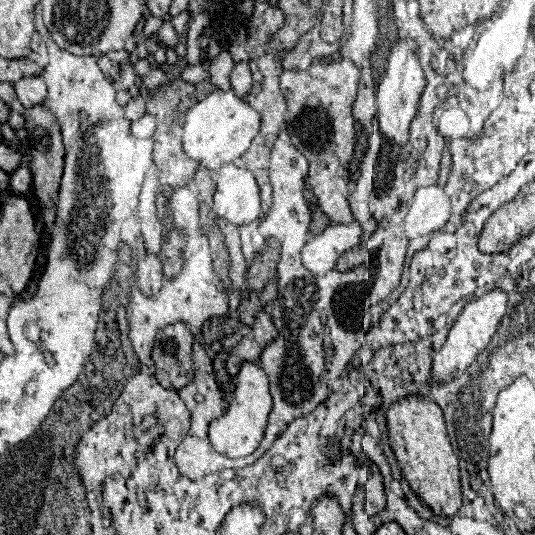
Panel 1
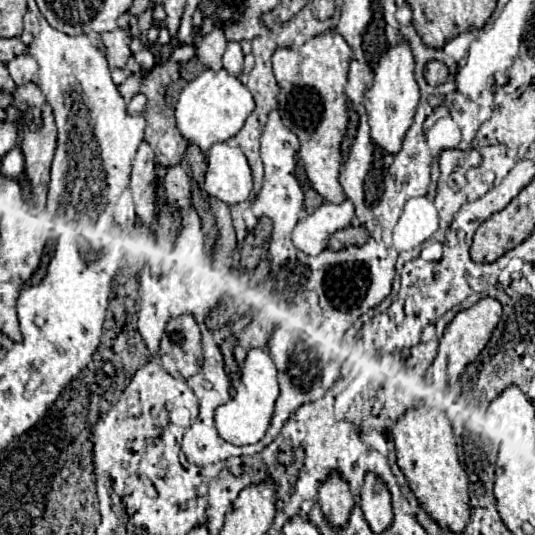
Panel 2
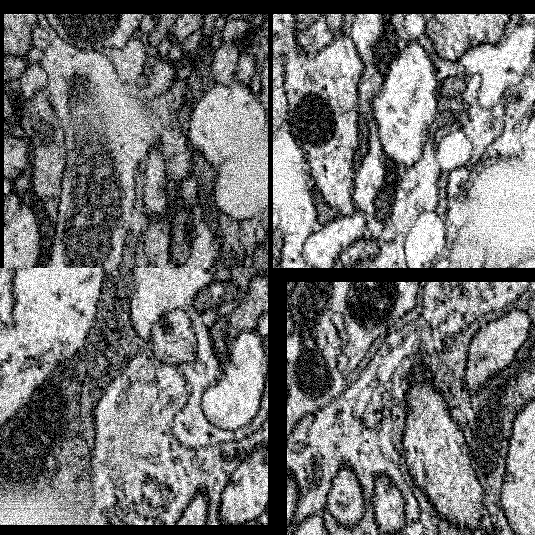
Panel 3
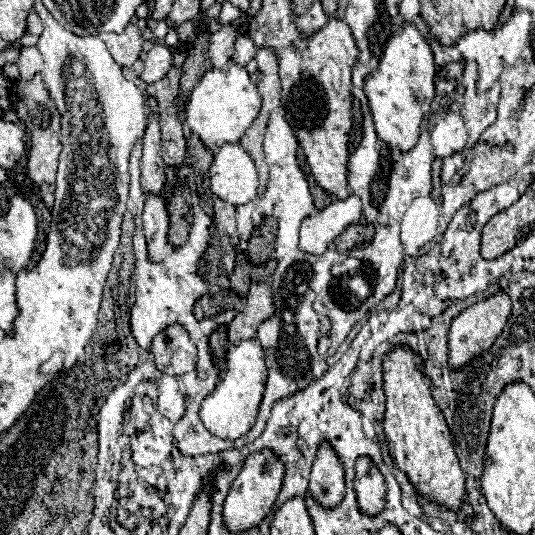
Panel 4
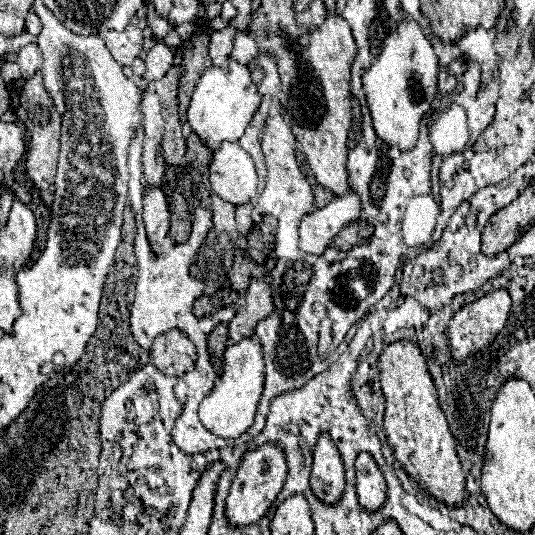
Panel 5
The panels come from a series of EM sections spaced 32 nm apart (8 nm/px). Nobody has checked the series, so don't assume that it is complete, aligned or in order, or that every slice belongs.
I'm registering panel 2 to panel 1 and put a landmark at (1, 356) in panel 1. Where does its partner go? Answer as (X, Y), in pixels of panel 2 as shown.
(9, 344)

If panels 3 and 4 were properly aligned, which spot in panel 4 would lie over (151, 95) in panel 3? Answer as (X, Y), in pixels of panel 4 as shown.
(148, 81)

